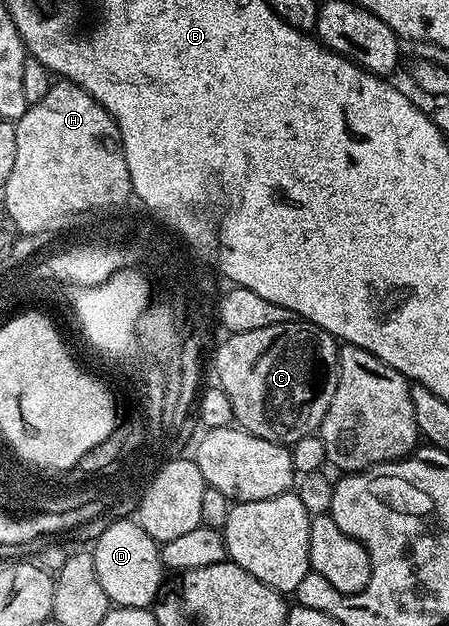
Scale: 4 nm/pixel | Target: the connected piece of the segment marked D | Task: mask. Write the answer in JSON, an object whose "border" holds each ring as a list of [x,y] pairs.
{"border":[[[117,517],[110,527],[101,531],[97,544],[91,547],[95,561],[95,573],[99,573],[99,582],[103,584],[103,593],[107,593],[110,604],[118,607],[143,607],[152,608],[157,601],[157,596],[163,590],[163,568],[161,565],[161,549],[159,544],[145,532],[140,523],[129,517]]]}

